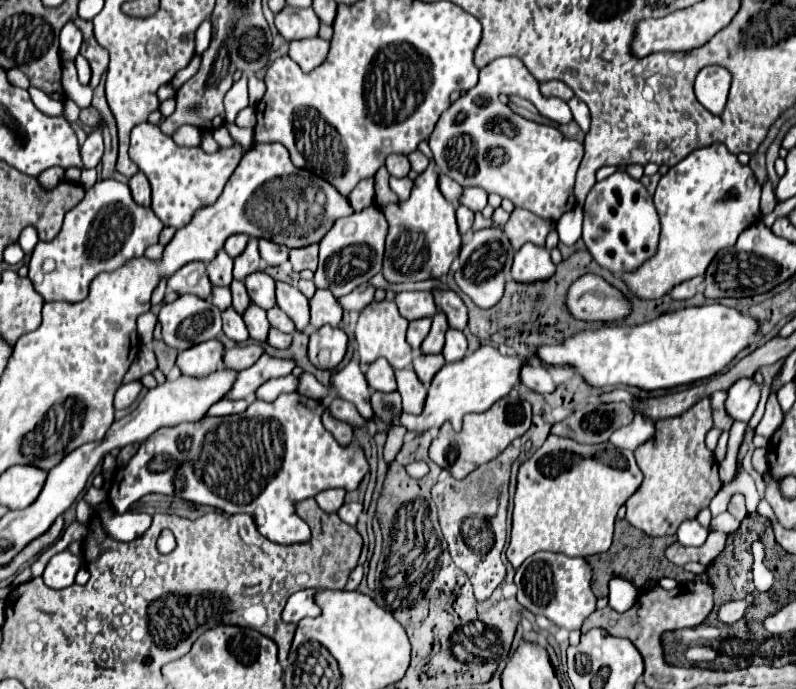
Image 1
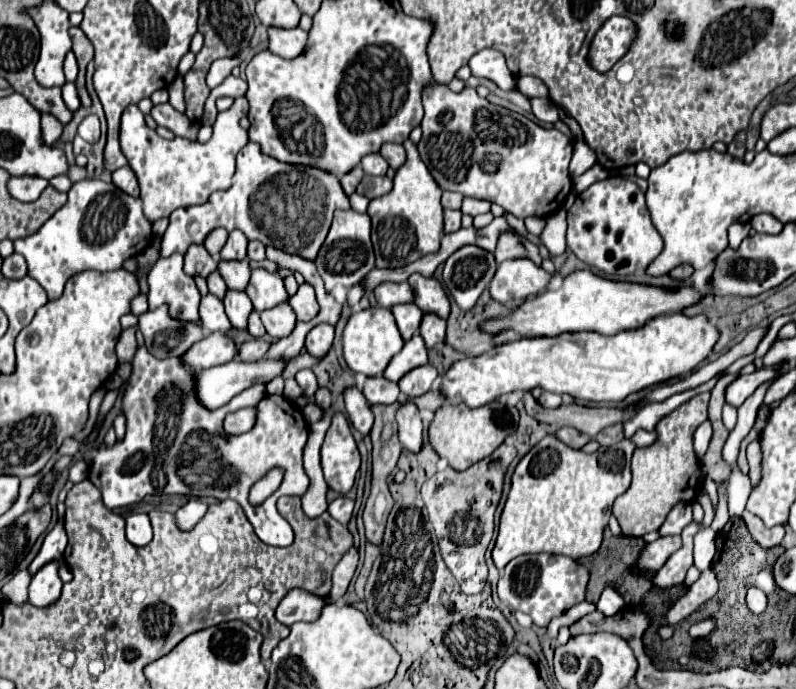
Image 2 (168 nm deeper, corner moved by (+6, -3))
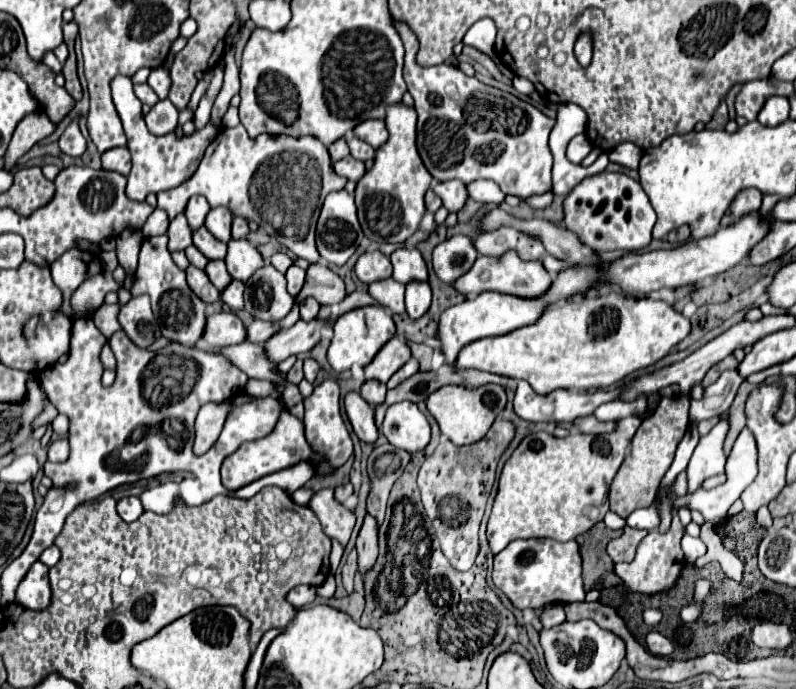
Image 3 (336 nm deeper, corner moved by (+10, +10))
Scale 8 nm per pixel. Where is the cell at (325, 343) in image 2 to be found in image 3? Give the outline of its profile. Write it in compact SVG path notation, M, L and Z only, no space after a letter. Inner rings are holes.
M306 298L300 302L300 316L302 320L312 320L318 316L318 308L320 304L314 300L314 298Z

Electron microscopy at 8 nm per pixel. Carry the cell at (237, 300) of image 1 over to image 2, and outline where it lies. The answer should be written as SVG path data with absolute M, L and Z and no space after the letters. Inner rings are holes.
M216 271L214 275L210 275L210 277L208 277L208 289L210 289L210 293L212 293L212 295L216 295L218 299L222 299L222 295L226 295L228 287L226 287L226 283L224 283L222 275L218 275L218 271Z

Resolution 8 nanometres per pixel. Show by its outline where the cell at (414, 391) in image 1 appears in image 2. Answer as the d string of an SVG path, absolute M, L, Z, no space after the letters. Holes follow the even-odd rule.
M402 399L398 411L396 411L396 421L398 421L398 437L404 449L408 451L420 451L422 447L422 421L418 415L418 407L410 399Z

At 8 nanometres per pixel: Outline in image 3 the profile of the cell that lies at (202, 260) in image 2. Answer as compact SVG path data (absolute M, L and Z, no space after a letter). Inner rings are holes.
M178 214L176 218L170 220L170 226L168 226L168 250L174 252L174 250L184 250L186 246L192 244L192 230L184 218L184 214Z

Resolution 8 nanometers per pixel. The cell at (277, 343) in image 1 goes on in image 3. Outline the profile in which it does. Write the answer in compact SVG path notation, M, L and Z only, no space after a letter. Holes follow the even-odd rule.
M232 280L230 286L226 286L226 290L220 290L220 300L226 302L232 310L240 310L244 304L244 284L238 280Z

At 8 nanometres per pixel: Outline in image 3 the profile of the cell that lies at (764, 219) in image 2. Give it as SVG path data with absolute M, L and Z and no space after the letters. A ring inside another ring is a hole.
M742 190L742 194L738 194L738 198L734 198L734 202L730 202L730 212L732 212L732 216L740 218L750 210L758 210L760 204L762 204L760 190Z

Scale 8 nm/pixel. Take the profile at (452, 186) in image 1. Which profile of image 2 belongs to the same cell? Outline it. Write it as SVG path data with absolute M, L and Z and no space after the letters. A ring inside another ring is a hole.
M454 191L442 193L442 207L444 209L460 209L460 205L462 205L462 195L458 195Z

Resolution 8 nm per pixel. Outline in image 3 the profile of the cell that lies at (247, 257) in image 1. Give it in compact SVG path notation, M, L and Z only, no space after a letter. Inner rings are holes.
M216 206L210 208L210 214L206 216L204 226L212 232L212 236L216 236L220 242L230 242L230 226L232 226L232 212L226 206Z

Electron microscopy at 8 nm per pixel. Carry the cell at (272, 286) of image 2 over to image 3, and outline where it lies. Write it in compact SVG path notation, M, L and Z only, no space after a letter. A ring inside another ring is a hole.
M240 238L228 242L228 252L224 262L232 278L246 282L250 274L254 274L254 270L262 266L262 256L246 238Z

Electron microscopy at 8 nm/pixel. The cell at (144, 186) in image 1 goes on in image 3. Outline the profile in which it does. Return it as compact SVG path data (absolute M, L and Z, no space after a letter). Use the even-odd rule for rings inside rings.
M112 148L112 150L102 152L102 168L128 176L130 174L130 152L128 152L128 148Z

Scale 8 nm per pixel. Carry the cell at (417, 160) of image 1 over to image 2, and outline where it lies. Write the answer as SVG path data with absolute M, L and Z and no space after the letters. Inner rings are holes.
M386 143L382 145L382 151L380 155L390 163L390 169L398 169L402 167L402 163L406 163L406 151L402 145L396 145L396 143Z

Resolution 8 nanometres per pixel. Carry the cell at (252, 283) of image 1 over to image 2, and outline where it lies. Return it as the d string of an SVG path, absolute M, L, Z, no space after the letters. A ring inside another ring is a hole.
M220 261L218 271L224 277L228 289L246 291L246 283L250 283L250 265L248 261Z

